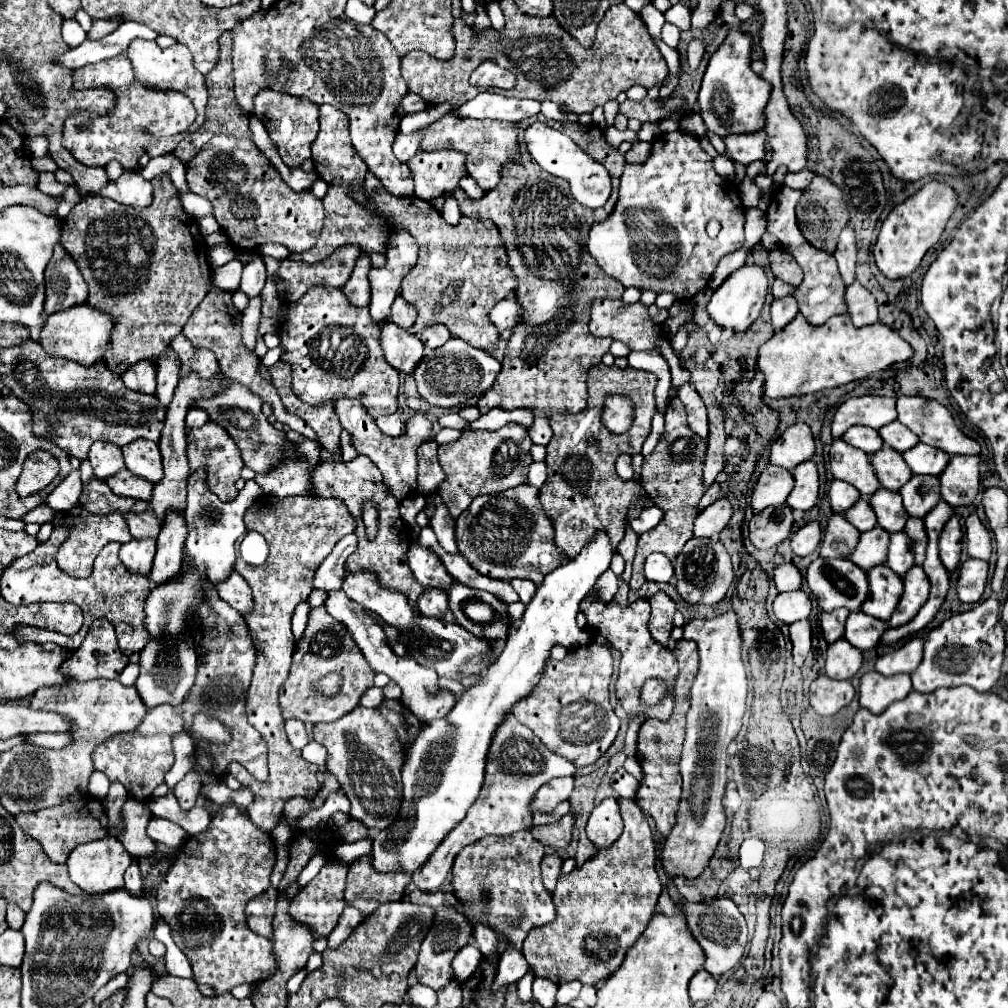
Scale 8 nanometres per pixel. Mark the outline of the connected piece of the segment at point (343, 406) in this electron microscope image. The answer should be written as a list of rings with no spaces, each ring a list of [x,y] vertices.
[[[337,399],[337,401],[333,401],[333,407],[335,407],[335,413],[341,421],[341,427],[351,435],[351,441],[353,441],[353,447],[357,449],[357,453],[369,457],[379,467],[379,471],[383,473],[385,485],[389,487],[391,495],[397,501],[411,497],[415,493],[415,487],[417,487],[415,485],[417,483],[417,453],[415,451],[423,441],[431,439],[431,423],[425,419],[425,415],[417,413],[415,417],[411,417],[407,421],[407,429],[403,435],[387,437],[379,431],[375,419],[371,415],[367,415],[363,403],[359,403],[355,399]]]

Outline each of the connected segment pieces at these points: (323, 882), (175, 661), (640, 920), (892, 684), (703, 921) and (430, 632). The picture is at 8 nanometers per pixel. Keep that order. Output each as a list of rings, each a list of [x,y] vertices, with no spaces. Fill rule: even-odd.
[[[329,859],[323,869],[319,871],[319,875],[305,885],[299,895],[295,895],[295,899],[291,901],[291,917],[299,919],[299,923],[307,923],[307,927],[311,927],[311,931],[315,931],[315,937],[327,937],[335,925],[337,919],[341,915],[341,911],[345,909],[345,899],[343,899],[343,891],[345,891],[345,881],[347,881],[347,865],[339,863],[337,859]]]
[[[149,639],[145,649],[141,651],[141,675],[135,683],[139,697],[143,703],[153,709],[159,705],[171,705],[177,707],[185,701],[189,695],[189,689],[195,683],[197,673],[197,649],[195,643],[189,643],[191,639]]]
[[[619,797],[619,807],[624,823],[621,837],[609,849],[597,851],[593,859],[585,861],[575,871],[559,877],[557,887],[553,891],[555,919],[543,927],[533,927],[527,939],[523,941],[523,955],[529,961],[535,975],[543,979],[551,979],[555,985],[563,985],[567,981],[597,985],[605,981],[623,963],[627,949],[635,943],[635,939],[639,939],[641,931],[655,915],[657,897],[663,887],[655,871],[657,857],[655,857],[655,843],[651,837],[651,829],[643,811],[637,807],[633,799]]]
[[[871,671],[861,677],[859,703],[861,707],[873,713],[883,713],[891,703],[905,699],[909,691],[911,691],[911,677],[907,673],[885,677],[879,675],[877,671]]]
[[[675,895],[673,903],[679,903],[683,907],[687,927],[705,953],[705,971],[709,971],[713,977],[719,977],[741,961],[747,945],[747,925],[731,899],[713,899],[711,903],[689,903],[681,895]]]
[[[345,571],[343,591],[347,593],[349,599],[353,599],[359,605],[363,605],[365,609],[377,613],[387,625],[395,627],[407,639],[405,647],[407,647],[409,655],[417,663],[435,669],[439,677],[461,681],[465,677],[459,673],[459,665],[469,661],[475,655],[487,653],[487,641],[485,639],[471,635],[469,631],[465,631],[457,623],[447,623],[445,619],[427,619],[425,615],[415,613],[415,609],[407,603],[407,595],[383,587],[373,571]]]

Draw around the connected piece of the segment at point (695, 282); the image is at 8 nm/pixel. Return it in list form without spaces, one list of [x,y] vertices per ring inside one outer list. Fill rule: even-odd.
[[[685,131],[661,133],[653,141],[653,153],[645,163],[625,165],[615,211],[603,221],[595,223],[589,233],[587,251],[601,263],[609,277],[615,277],[623,287],[637,287],[639,291],[653,289],[653,293],[673,293],[677,301],[689,301],[707,287],[707,281],[719,259],[743,245],[745,211],[739,199],[737,185],[719,177],[711,165],[711,157],[699,147],[695,135]],[[707,219],[721,221],[717,239],[707,237]]]

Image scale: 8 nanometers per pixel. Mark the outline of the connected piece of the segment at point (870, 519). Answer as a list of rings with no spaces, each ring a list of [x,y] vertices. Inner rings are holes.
[[[859,499],[855,505],[851,505],[847,511],[845,511],[845,517],[849,523],[853,523],[859,531],[869,531],[877,525],[877,519],[875,519],[875,513],[871,511],[871,505],[867,499]]]

